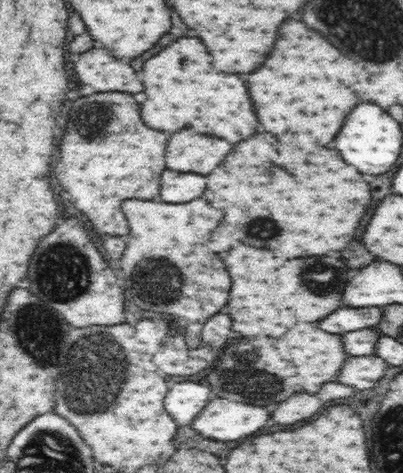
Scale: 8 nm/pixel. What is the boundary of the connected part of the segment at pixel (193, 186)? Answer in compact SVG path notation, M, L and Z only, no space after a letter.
M164 170L162 172L162 188L160 198L170 204L182 204L190 202L194 198L200 198L206 190L206 178L198 174L182 174Z

